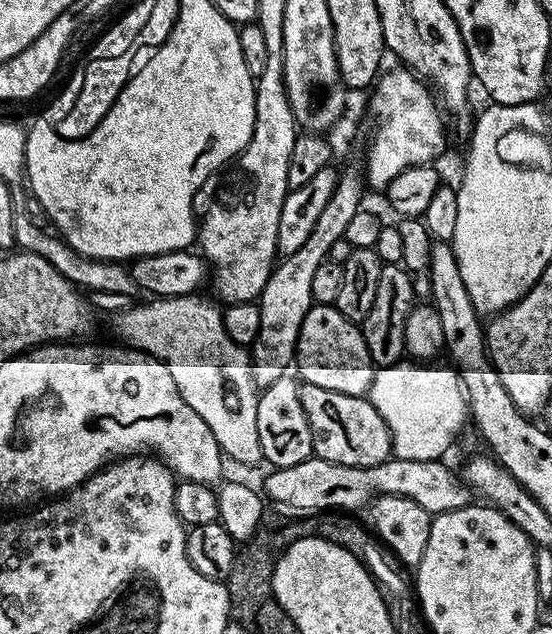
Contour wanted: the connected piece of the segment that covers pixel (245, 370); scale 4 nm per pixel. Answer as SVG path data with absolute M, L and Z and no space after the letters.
M194 294L155 297L143 306L130 305L113 315L114 330L127 347L158 358L172 372L180 396L212 428L223 455L234 462L263 461L260 432L256 432L259 391L252 380L250 355L224 332L222 310Z

